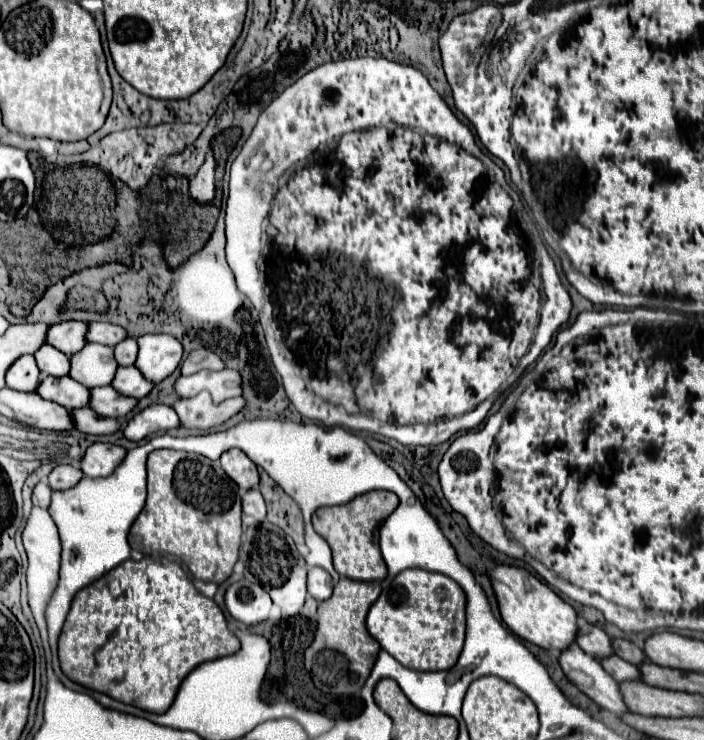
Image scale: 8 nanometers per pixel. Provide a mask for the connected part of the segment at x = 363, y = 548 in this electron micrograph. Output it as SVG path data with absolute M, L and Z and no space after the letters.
M371 490L367 494L355 496L343 506L323 506L313 514L313 528L331 546L333 566L339 576L351 580L383 580L387 576L387 568L377 546L377 530L383 520L397 508L397 504L399 498L393 492Z

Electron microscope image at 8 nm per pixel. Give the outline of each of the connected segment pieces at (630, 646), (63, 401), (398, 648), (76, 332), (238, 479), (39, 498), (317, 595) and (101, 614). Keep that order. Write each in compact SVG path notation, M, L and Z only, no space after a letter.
M613 638L611 640L611 646L613 646L613 652L619 656L619 658L623 658L623 660L627 660L627 662L631 662L631 664L641 664L643 660L645 660L645 654L643 654L643 650L641 648L637 648L633 642L629 642L629 640L623 640L623 638Z
M45 376L45 378L41 378L39 388L35 392L41 398L57 402L67 410L83 408L83 406L87 406L87 400L89 400L89 388L83 388L83 384L71 380L69 376L63 376L63 378Z
M419 568L403 570L381 592L367 614L369 634L397 662L411 670L449 670L463 648L465 594L447 576Z
M73 320L71 322L59 322L59 324L49 326L45 340L47 340L47 344L59 348L63 354L71 356L87 344L85 330L87 330L85 322L73 322Z
M227 450L221 456L221 468L225 470L225 474L239 486L239 488L253 488L259 484L259 474L257 474L257 466L241 452L241 450Z
M39 482L39 484L33 488L31 500L33 500L33 504L39 506L39 508L49 508L49 502L51 502L49 496L51 496L51 490L49 490L47 482Z
M311 568L307 576L307 590L315 600L327 600L333 594L333 580L321 568Z
M145 556L143 560L125 560L97 582L79 590L71 602L59 636L59 664L73 682L103 692L123 704L147 712L165 712L177 694L181 680L199 664L229 656L239 650L239 640L227 630L221 608L193 586L181 566L165 556Z

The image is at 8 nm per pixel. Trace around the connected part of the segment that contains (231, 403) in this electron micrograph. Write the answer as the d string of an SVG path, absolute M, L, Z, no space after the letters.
M193 396L193 398L181 398L173 404L173 410L179 414L181 428L197 428L207 430L213 426L223 424L233 414L237 414L243 408L243 398L229 398L219 404L213 404L211 396Z

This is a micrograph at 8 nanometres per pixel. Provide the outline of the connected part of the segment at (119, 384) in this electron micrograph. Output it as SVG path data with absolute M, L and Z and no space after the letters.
M119 366L111 386L117 392L121 392L123 396L129 396L129 398L135 398L135 400L141 400L143 396L147 396L149 390L153 388L153 384L147 382L135 366L127 366L127 368Z

